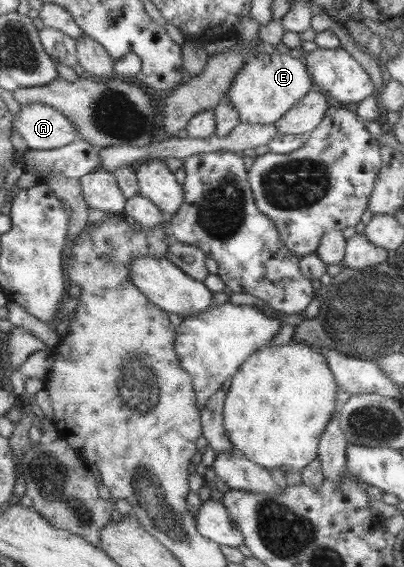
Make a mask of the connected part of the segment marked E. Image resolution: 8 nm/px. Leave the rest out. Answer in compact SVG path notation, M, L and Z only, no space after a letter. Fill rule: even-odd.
M259 53L248 58L239 69L232 79L232 87L228 87L225 95L241 123L273 125L314 88L302 60L287 53Z

